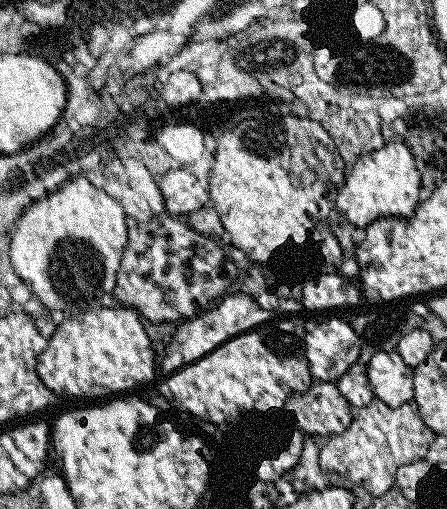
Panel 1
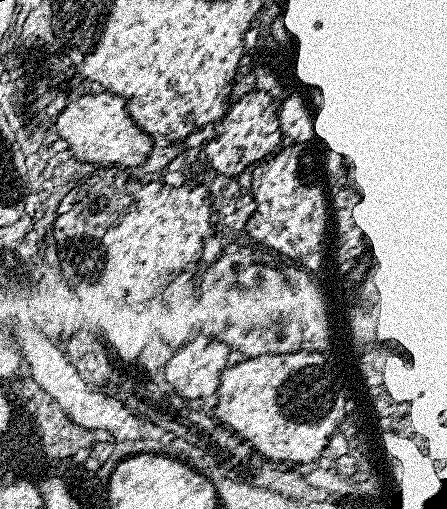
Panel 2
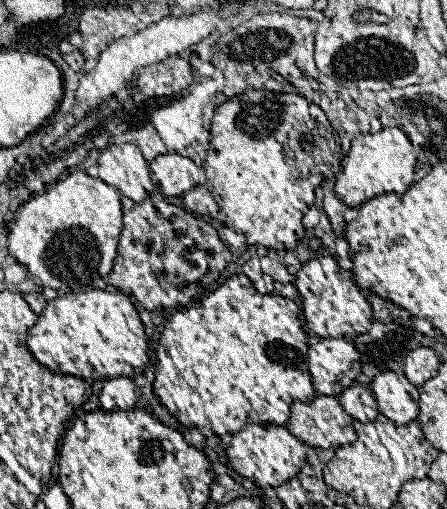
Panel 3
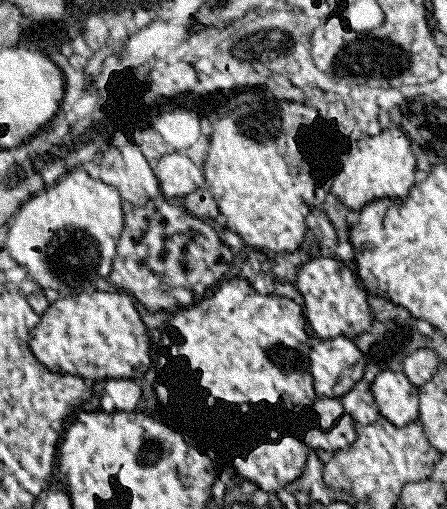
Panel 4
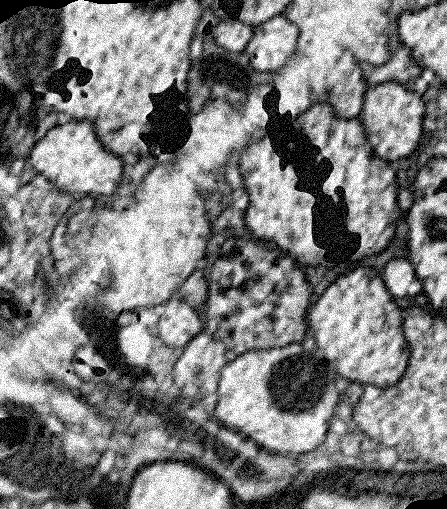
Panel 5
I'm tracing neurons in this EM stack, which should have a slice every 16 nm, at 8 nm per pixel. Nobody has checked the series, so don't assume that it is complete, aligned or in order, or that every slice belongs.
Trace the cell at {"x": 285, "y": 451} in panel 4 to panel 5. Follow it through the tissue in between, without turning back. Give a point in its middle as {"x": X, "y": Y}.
{"x": 392, "y": 115}

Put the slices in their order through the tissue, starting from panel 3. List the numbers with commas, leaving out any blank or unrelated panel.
3, 2, 4, 1, 5

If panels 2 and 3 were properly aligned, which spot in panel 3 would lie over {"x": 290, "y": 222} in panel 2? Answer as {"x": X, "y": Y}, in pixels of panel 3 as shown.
{"x": 236, "y": 317}

